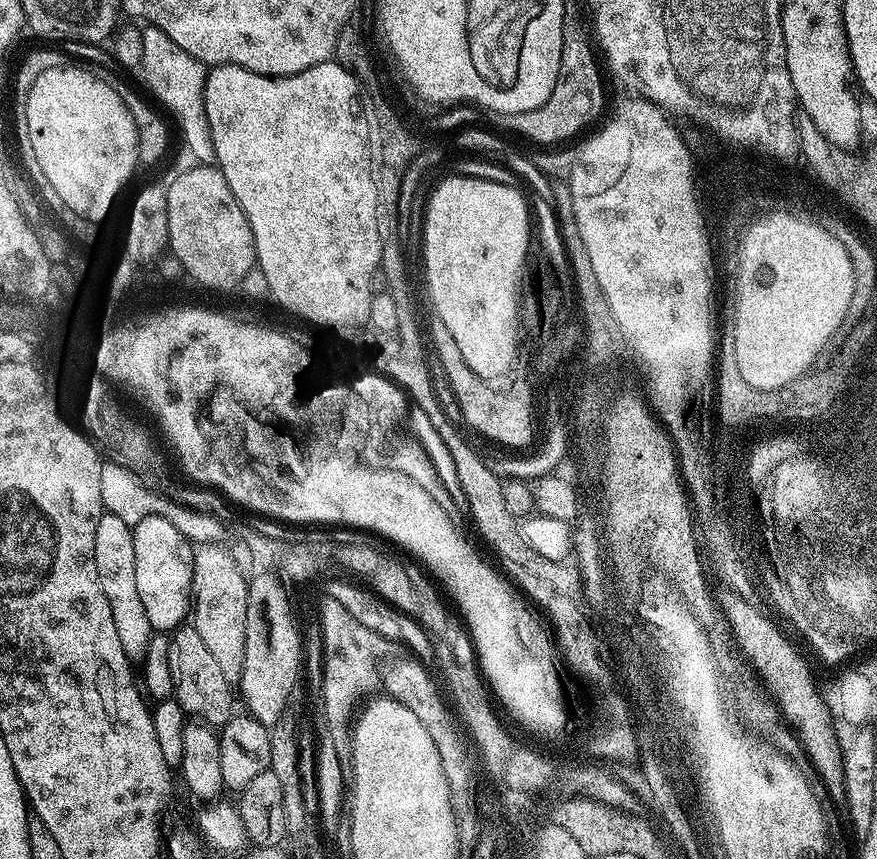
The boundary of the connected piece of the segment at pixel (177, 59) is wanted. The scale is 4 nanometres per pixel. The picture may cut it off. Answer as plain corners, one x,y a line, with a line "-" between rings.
151,26
145,27
142,31
142,68
143,71
148,71
152,92
160,99
159,107
167,113
175,127
176,124
180,127
180,136
196,159
193,161
204,166
211,165
216,155
204,101
204,87
209,69
202,62
198,62
198,58
190,58
190,54
186,54
182,46
178,46
166,34
162,34
162,30

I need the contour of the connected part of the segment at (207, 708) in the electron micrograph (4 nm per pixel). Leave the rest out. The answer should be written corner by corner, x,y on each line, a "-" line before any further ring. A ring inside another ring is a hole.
185,622
172,629
170,639
170,674
176,687
174,698
189,717
197,718
209,726
223,726
234,715
234,684
222,674
218,662
210,655
204,639
191,622

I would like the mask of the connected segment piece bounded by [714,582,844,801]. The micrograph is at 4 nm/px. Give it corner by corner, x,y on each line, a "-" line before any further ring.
728,582
715,585
714,595
732,628
732,634
743,657
751,664
756,676
780,709
785,723
795,733
804,752
820,775
821,781
840,801
844,799
844,763
840,739
835,734
835,722
827,708
821,689
816,689
816,680
808,669
800,652
780,633
779,623
769,623
751,612
748,604
737,595

